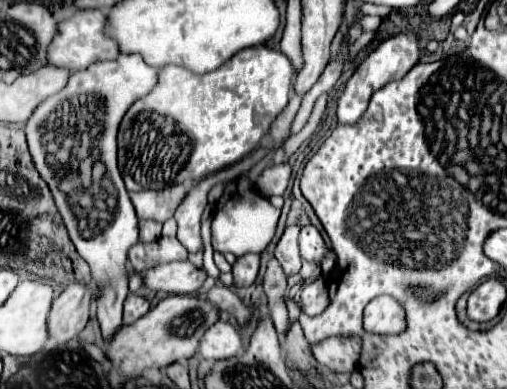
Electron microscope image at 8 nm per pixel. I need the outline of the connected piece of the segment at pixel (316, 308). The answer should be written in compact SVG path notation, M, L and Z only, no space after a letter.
M320 275L316 281L302 289L302 295L300 295L300 309L302 309L302 313L315 316L325 311L330 304L328 287L326 286L328 286L327 279Z

